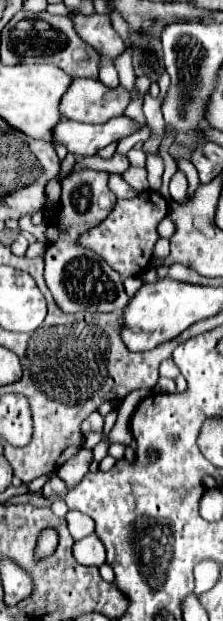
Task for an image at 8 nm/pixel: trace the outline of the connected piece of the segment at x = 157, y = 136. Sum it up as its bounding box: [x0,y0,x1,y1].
[142,93,165,154]

